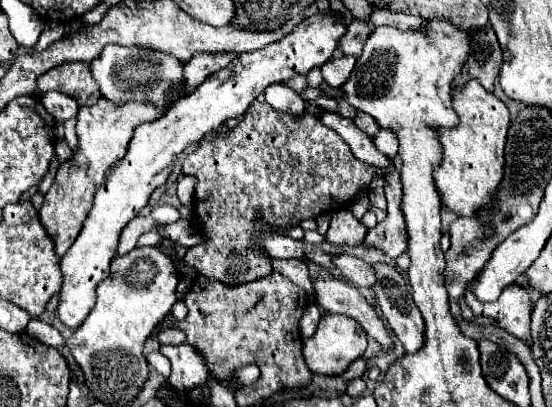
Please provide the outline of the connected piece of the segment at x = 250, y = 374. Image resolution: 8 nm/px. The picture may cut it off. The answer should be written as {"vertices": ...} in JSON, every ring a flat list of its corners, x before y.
{"vertices":[[243,366,241,370,237,370,237,376,233,376,233,378,235,378,235,382,239,382,239,386,249,386,257,376,259,376,257,366]]}

